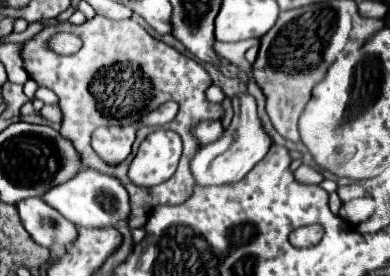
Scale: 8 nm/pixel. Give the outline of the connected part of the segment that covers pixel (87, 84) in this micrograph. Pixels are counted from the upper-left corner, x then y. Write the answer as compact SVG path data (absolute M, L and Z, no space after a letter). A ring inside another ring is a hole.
M95 16L87 20L81 26L73 26L69 22L59 22L43 28L33 40L23 44L21 56L25 60L27 74L39 84L49 90L53 90L59 96L59 108L63 114L61 122L61 134L73 142L73 146L81 152L83 166L99 170L103 174L115 176L123 182L123 186L129 192L131 198L131 216L129 226L139 228L145 226L149 212L159 204L181 204L185 202L193 190L195 190L195 178L191 176L191 156L199 150L199 140L193 134L195 124L205 120L221 120L223 106L209 102L205 96L205 90L213 84L209 72L193 58L177 52L175 48L167 46L165 42L153 38L143 26L139 26L133 18L127 20L109 20L105 16ZM59 32L71 32L83 40L83 46L79 52L71 56L57 54L49 48L49 40ZM167 100L173 100L179 104L179 112L175 120L165 124L165 130L173 130L183 138L183 160L179 162L177 172L173 178L159 186L141 188L135 186L129 176L129 164L133 160L133 154L137 154L139 144L149 136L151 132L159 130L161 126L139 126L137 128L137 140L133 144L133 152L127 158L127 162L121 162L117 166L109 166L91 148L91 134L99 126L113 126L113 124L133 124L143 118L145 108L159 108Z

